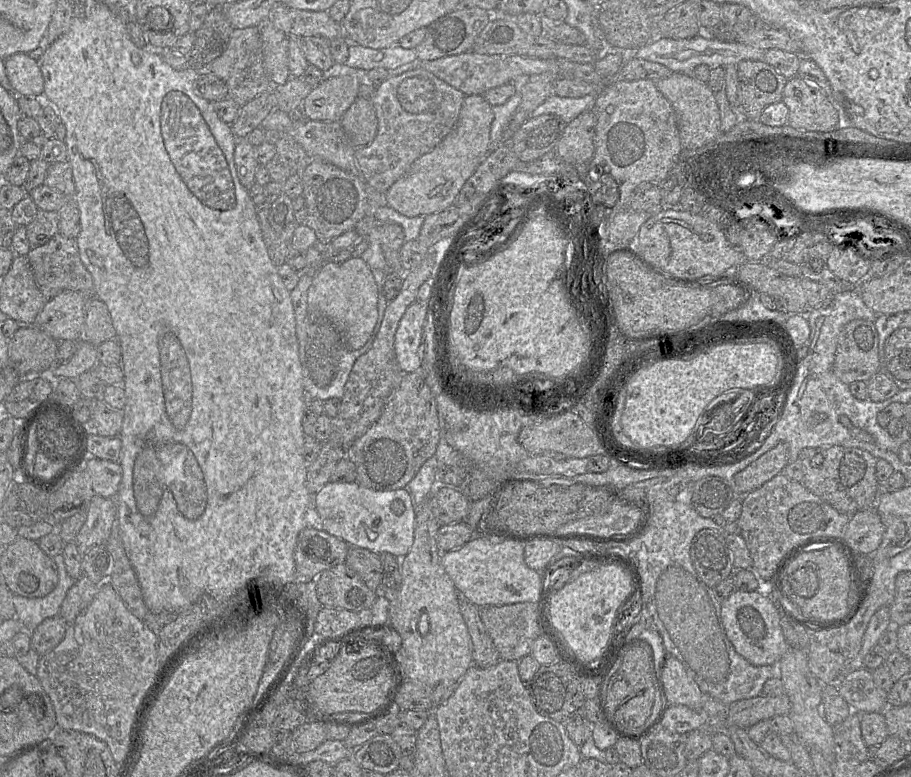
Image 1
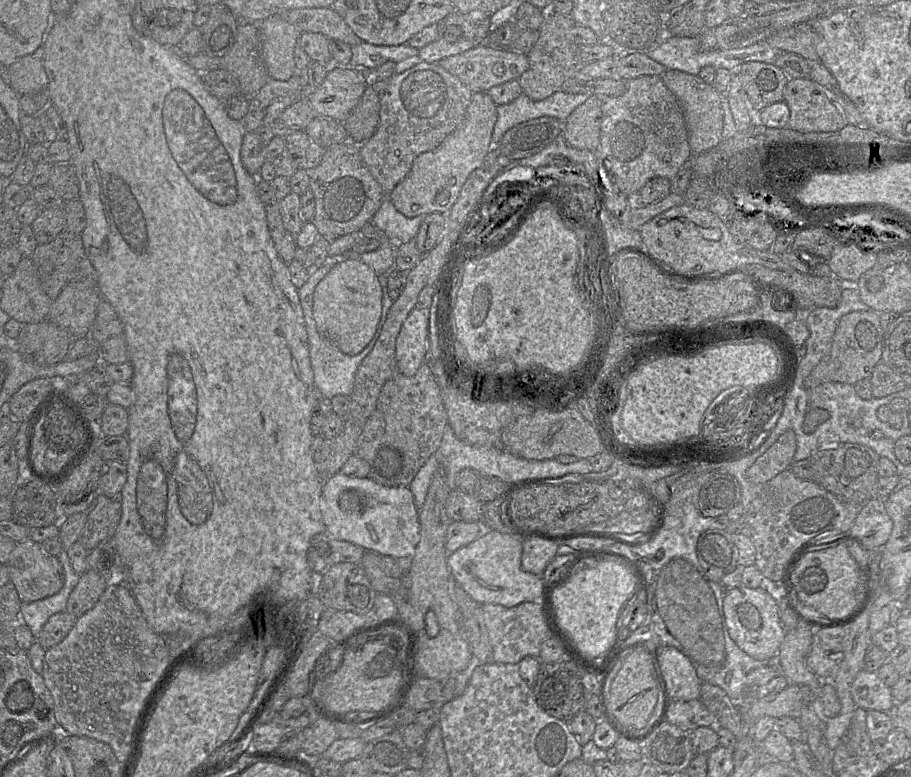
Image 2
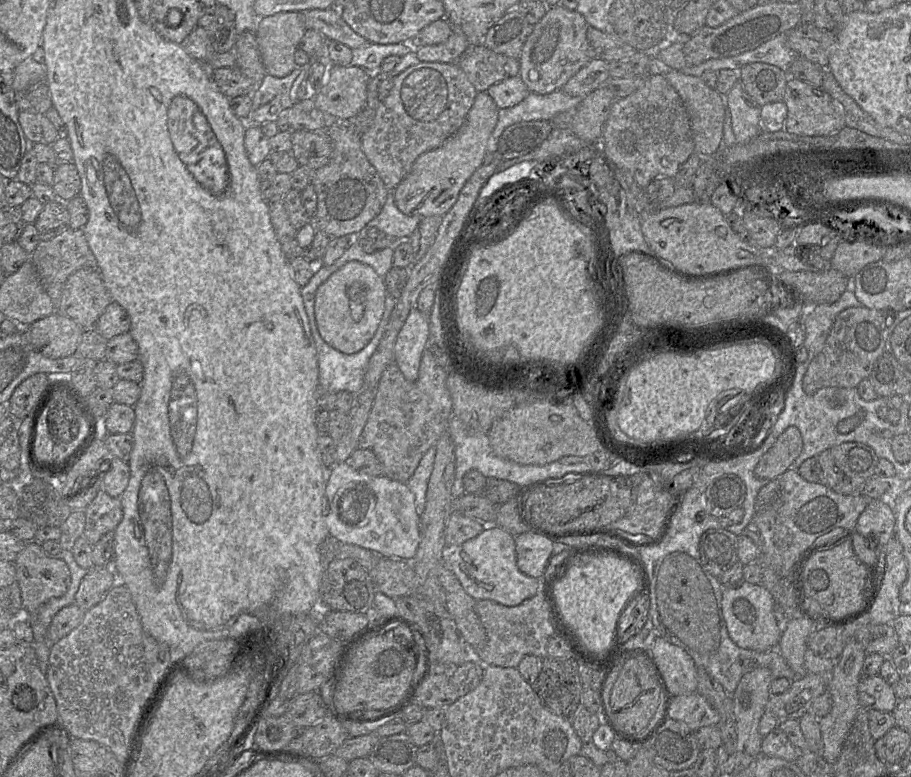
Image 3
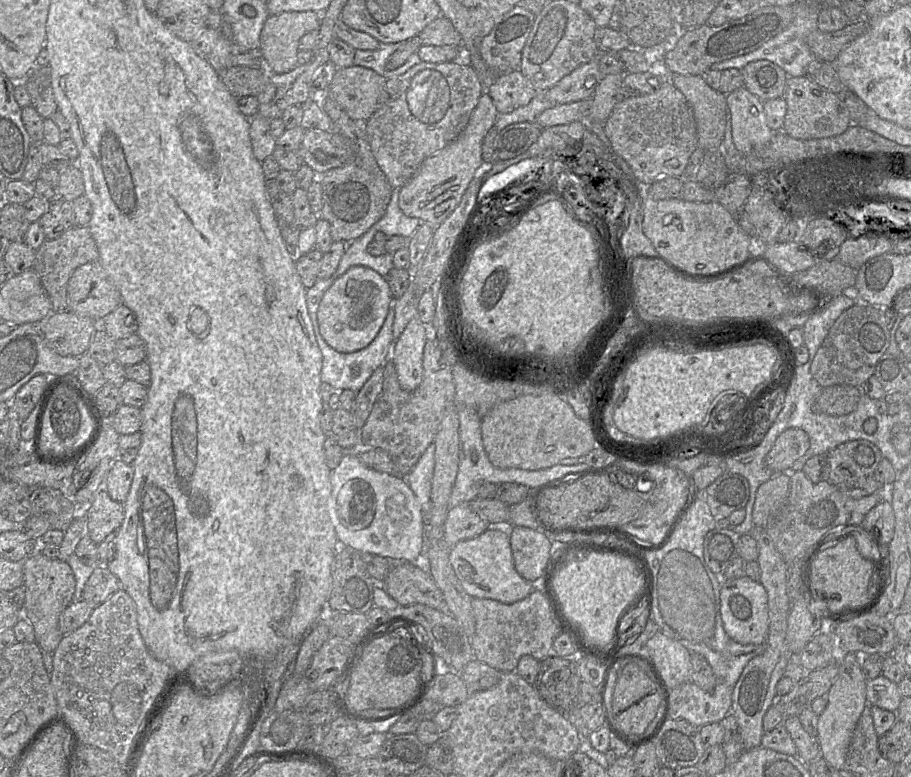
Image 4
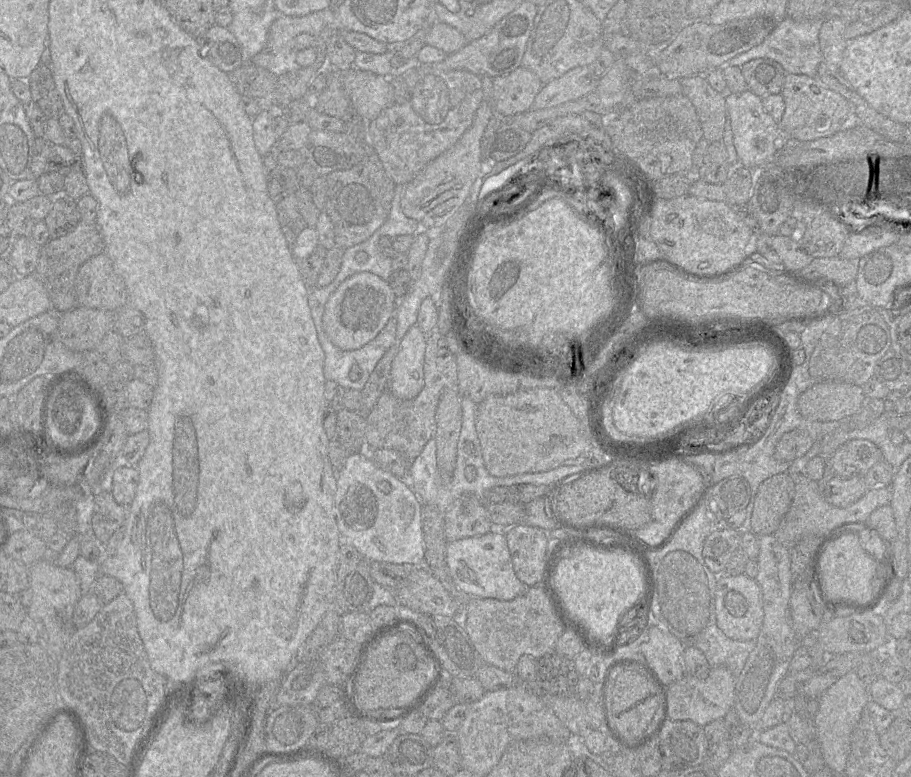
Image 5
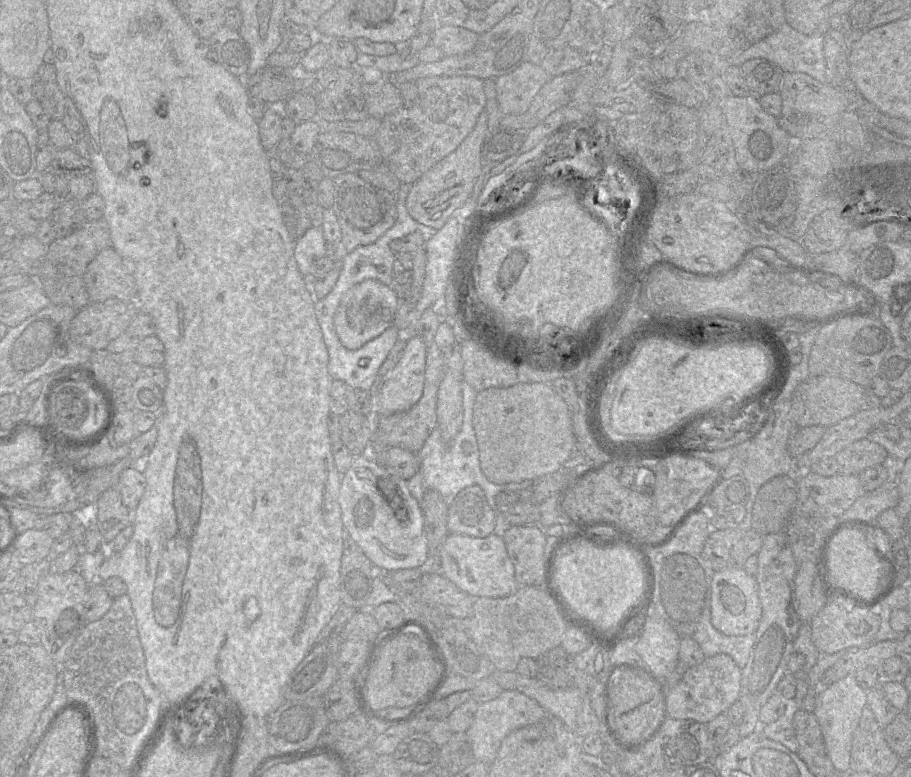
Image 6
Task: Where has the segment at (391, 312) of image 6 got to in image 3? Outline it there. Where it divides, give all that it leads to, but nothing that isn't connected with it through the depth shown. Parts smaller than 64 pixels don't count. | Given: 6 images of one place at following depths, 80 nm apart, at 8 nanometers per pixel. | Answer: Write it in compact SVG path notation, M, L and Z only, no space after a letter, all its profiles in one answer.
M360 261L347 262L323 282L315 296L315 318L319 333L332 348L356 354L375 335L385 309L387 294L384 277Z

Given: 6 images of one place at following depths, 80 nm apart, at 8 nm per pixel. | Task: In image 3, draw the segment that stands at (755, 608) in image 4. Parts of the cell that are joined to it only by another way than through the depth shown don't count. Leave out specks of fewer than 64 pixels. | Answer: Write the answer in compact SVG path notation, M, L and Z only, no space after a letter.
M744 580L723 587L722 615L731 640L743 649L765 652L777 649L782 624L777 620L776 594L762 584L751 584Z

